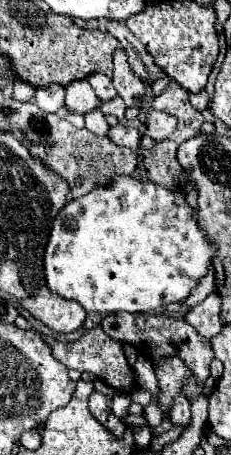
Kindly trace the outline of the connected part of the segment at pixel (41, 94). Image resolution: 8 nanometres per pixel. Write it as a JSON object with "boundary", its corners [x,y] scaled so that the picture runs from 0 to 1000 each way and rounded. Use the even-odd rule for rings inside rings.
{"boundary":[[[225,185],[208,193],[173,193],[147,202],[147,220],[165,229],[165,237],[182,237],[190,246],[242,246],[251,237],[277,233],[277,193]]]}

